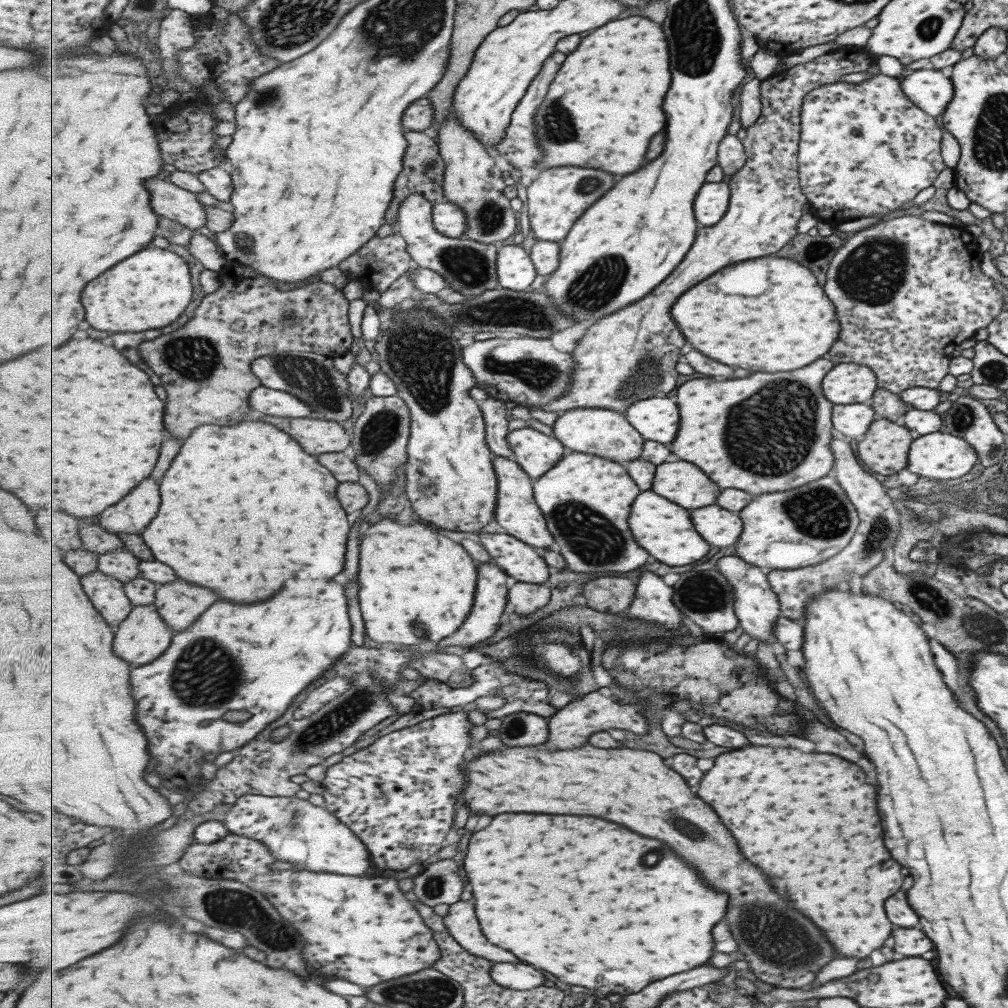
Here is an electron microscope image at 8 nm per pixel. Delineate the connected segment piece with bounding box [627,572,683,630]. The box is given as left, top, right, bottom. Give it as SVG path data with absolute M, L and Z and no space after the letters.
M645 572L639 576L639 592L637 600L631 605L631 612L627 616L643 618L649 622L659 622L667 628L681 628L683 626L682 610L673 602L675 590L663 582L661 576L653 572Z

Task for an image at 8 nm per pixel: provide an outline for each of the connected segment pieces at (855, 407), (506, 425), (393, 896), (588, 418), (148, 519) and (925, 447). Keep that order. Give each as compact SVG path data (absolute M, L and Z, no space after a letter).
M849 403L832 405L832 427L848 440L859 440L871 421L875 419L874 410L869 403Z
M489 396L480 402L480 406L484 411L489 448L496 456L516 459L517 455L507 440L512 422L509 421L509 409L505 407L505 401Z
M229 833L215 844L195 842L178 863L184 872L208 879L236 880L265 894L301 934L307 934L305 960L315 974L317 970L316 976L343 978L371 988L383 980L427 970L441 960L443 953L436 934L415 903L405 898L397 879L292 869L273 872L271 864L275 860L265 842Z
M605 408L569 410L556 419L552 430L553 435L560 439L569 451L593 454L623 464L642 458L647 441L641 431L629 422L626 413Z
M151 478L143 482L129 498L125 498L125 502L119 502L117 506L105 510L98 522L113 534L127 532L139 535L155 520L159 508L161 508L159 484Z
M937 431L912 439L907 452L905 468L918 477L949 480L949 478L965 476L971 470L971 466L977 462L977 459L975 450L965 442L965 439Z

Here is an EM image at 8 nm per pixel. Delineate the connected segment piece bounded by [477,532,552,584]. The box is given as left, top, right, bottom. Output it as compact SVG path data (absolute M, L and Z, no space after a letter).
M480 532L477 538L492 556L494 563L518 582L546 584L551 567L542 551L509 533Z

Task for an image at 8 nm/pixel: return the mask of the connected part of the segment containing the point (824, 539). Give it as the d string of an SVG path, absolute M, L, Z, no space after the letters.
M831 474L785 492L755 496L739 515L744 519L744 533L736 544L735 554L765 570L819 565L841 551L858 525L852 502Z

